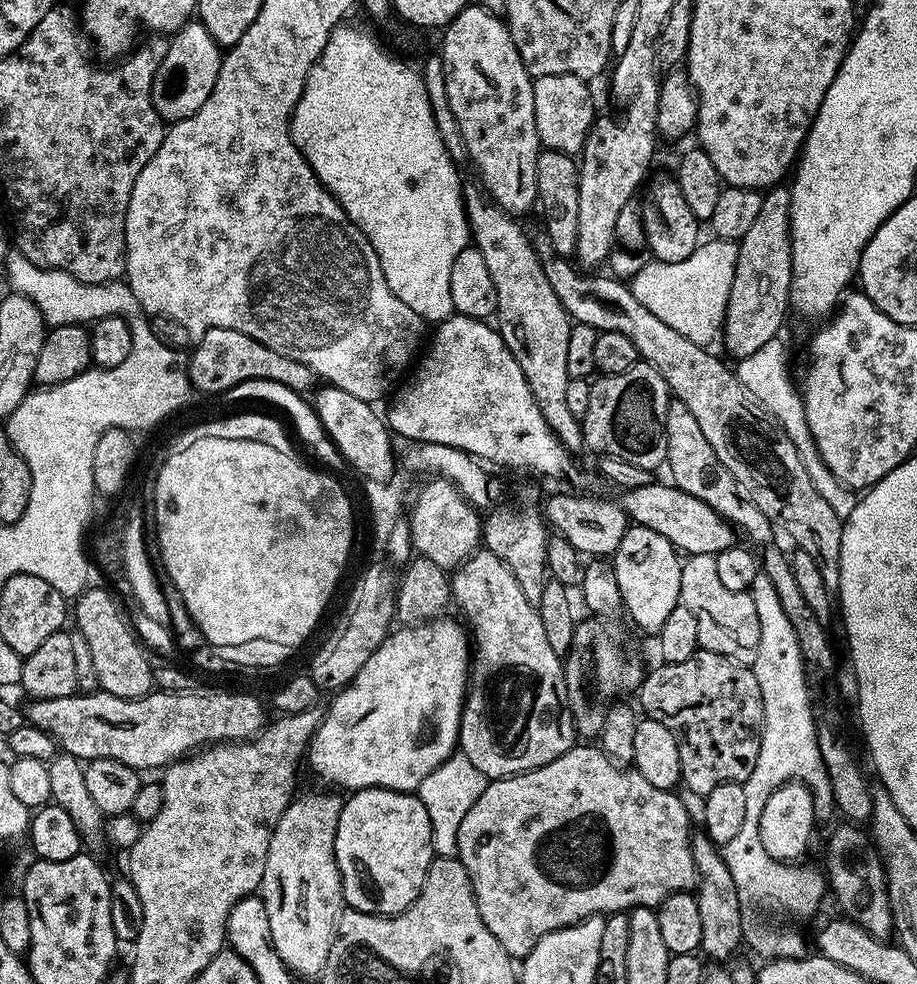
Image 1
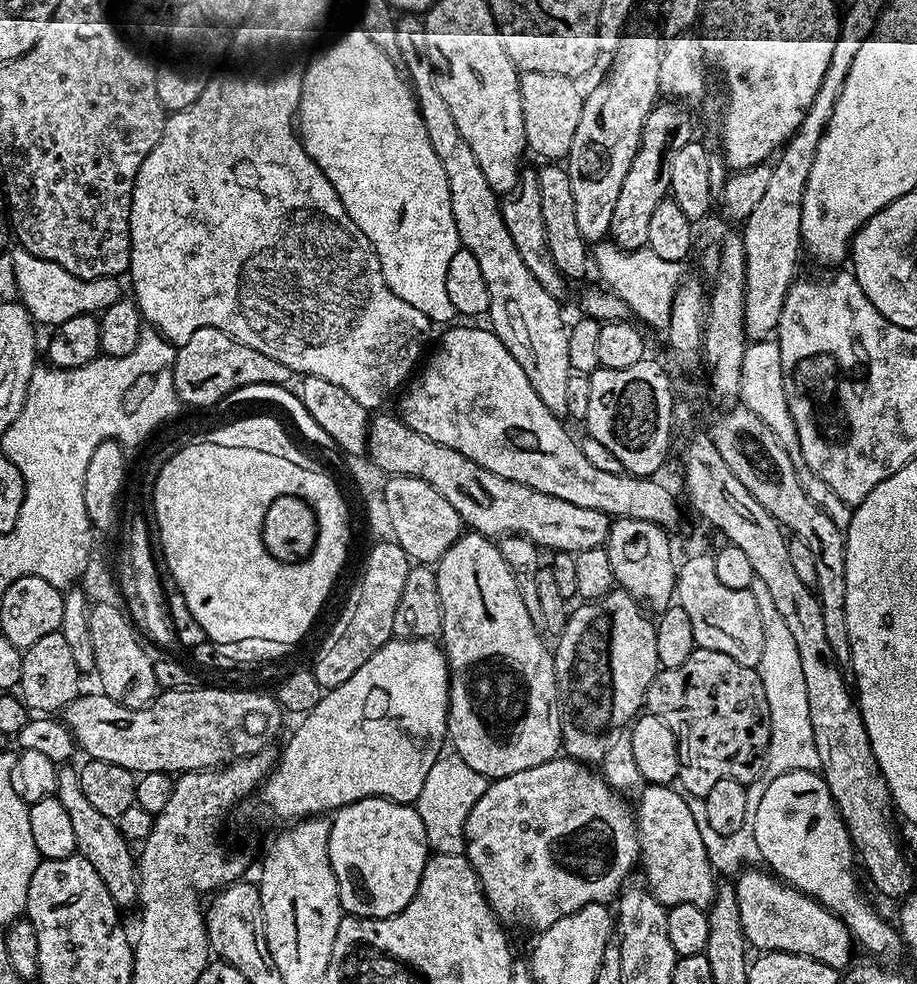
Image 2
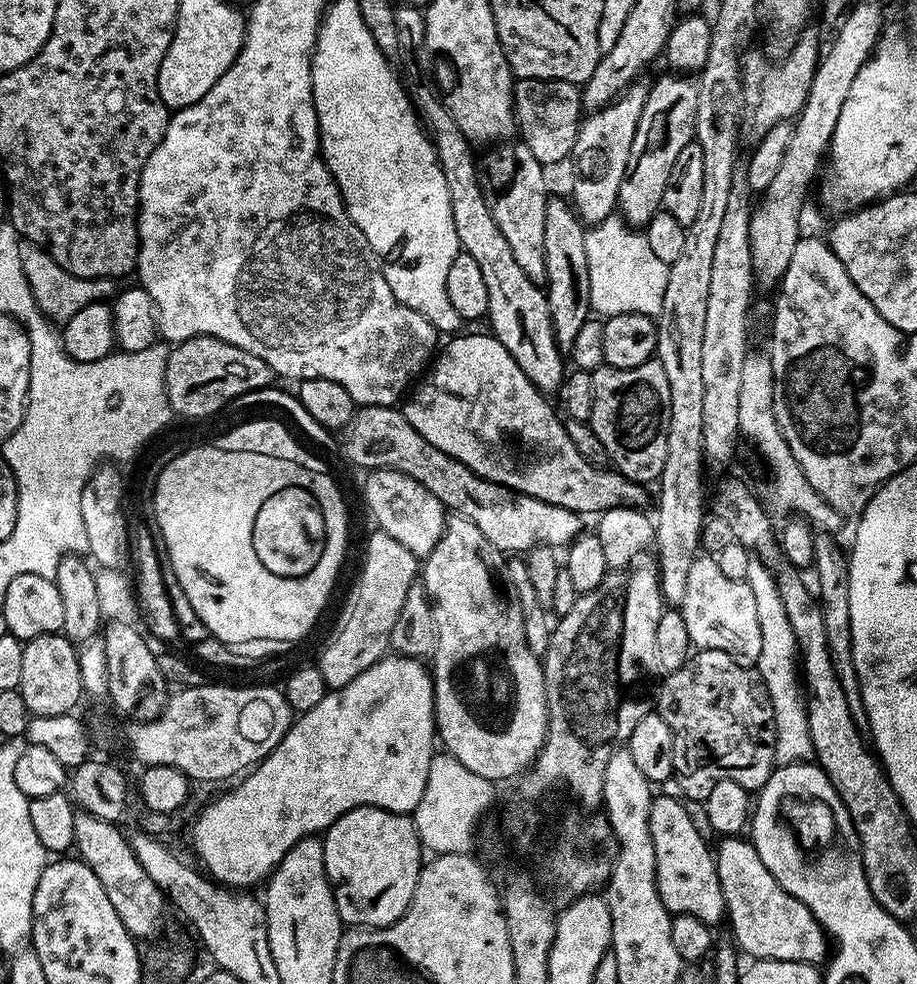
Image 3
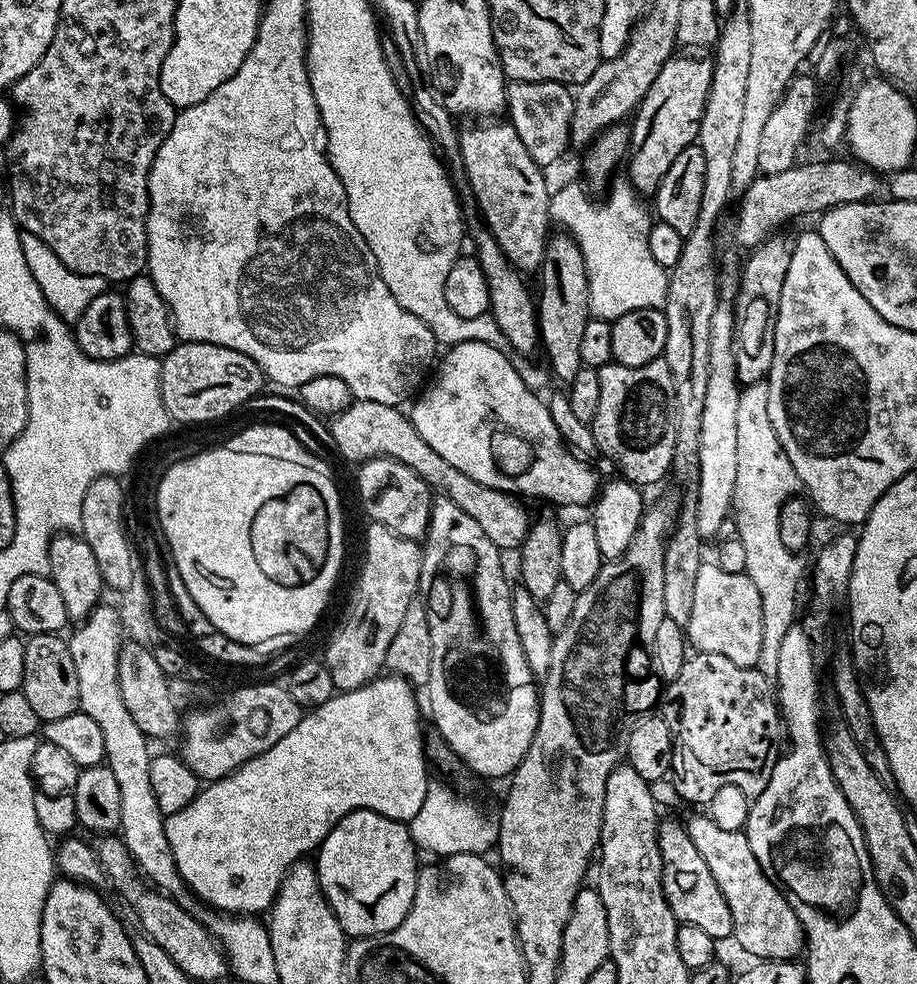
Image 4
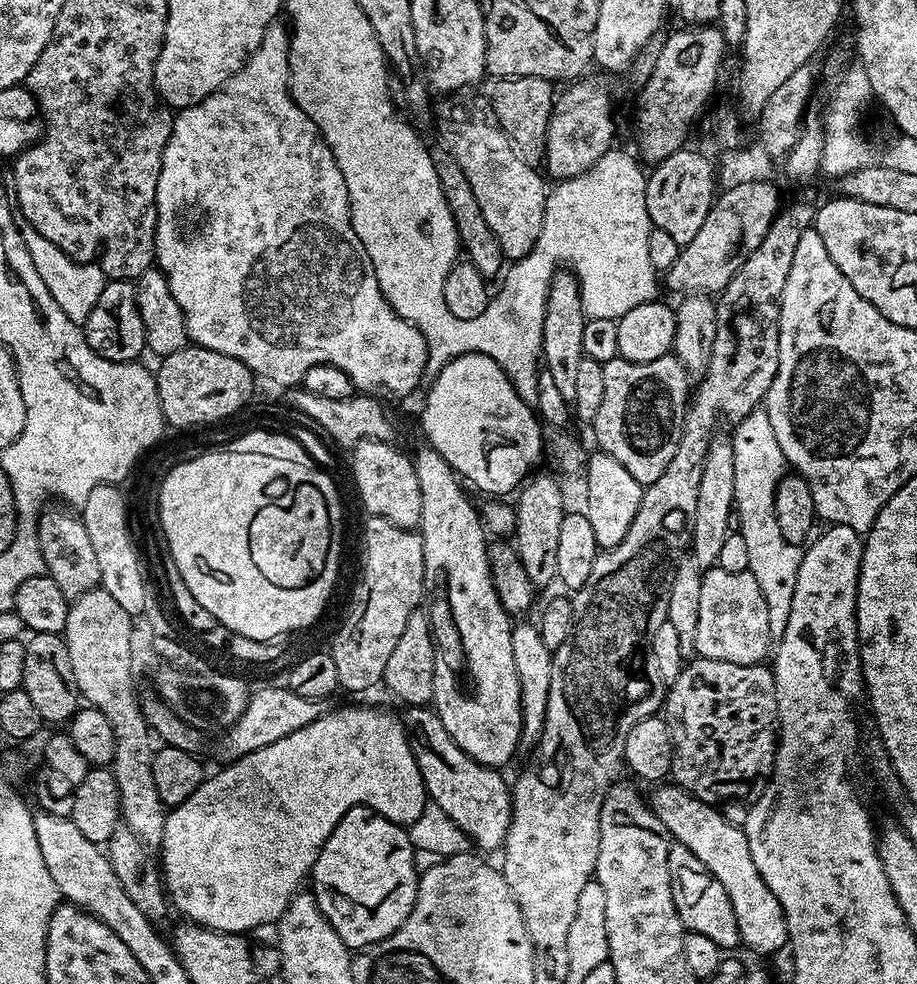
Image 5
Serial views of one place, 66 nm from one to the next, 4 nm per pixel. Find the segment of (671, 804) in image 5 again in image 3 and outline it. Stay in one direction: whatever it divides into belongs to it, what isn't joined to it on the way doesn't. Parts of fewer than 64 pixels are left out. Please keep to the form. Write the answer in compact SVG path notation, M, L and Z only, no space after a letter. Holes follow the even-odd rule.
M729 835L727 838L721 839L721 844L715 845L714 848L716 873L724 895L726 922L732 926L733 937L731 936L731 939L737 949L743 955L745 952L752 960L781 960L782 962L806 962L819 965L830 952L830 941L824 928L816 921L814 914L810 914L806 905L798 902L798 898L794 898L794 894L785 890L776 881L774 874L770 874L770 870L766 870L751 839L742 839L739 835Z

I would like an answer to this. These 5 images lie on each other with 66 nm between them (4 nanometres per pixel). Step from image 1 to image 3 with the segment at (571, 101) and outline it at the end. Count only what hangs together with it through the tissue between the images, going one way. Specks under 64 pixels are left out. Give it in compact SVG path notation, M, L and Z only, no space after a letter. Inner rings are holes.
M516 80L514 103L519 139L545 166L560 164L571 157L582 123L582 92L579 87L561 80Z

